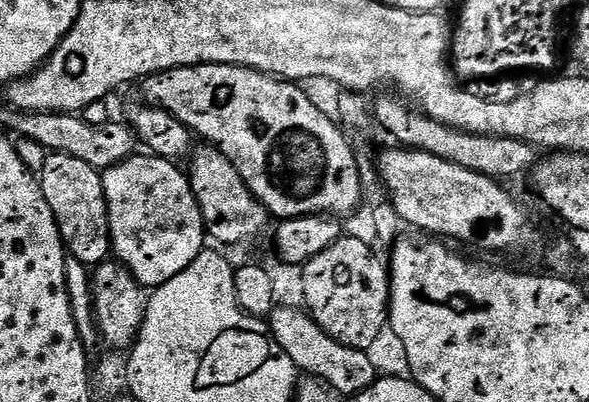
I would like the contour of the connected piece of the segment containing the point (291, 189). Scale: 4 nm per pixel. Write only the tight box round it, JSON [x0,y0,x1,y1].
[141,66,363,219]

